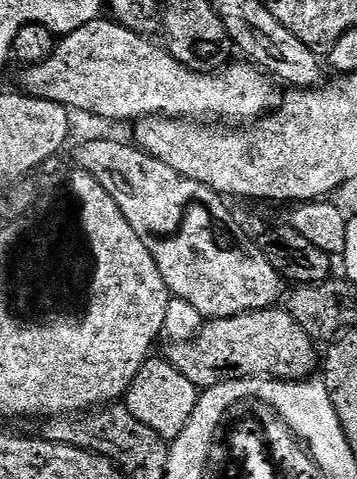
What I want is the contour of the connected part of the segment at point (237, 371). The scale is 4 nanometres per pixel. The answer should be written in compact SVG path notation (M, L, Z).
M273 307L264 310L254 310L252 313L234 315L230 318L205 320L196 335L188 341L177 341L169 344L166 360L190 383L196 385L197 390L203 391L214 387L219 381L233 381L243 377L267 377L282 381L299 381L313 376L312 368L317 368L318 353L311 333L307 333L284 307Z

